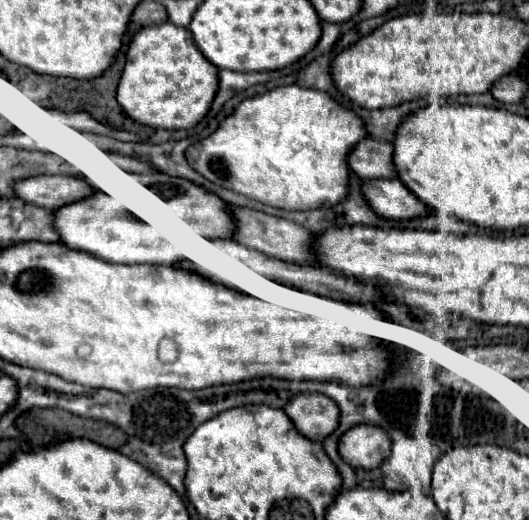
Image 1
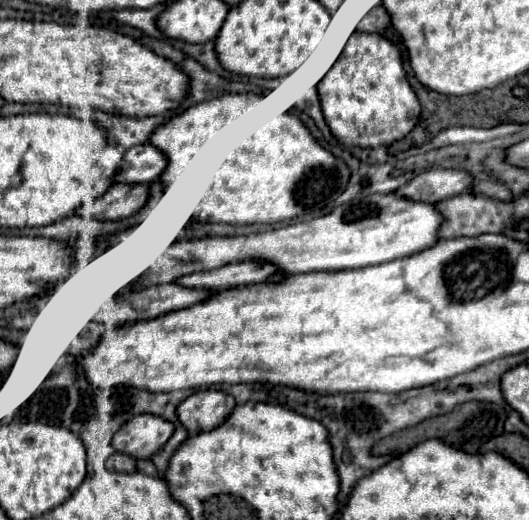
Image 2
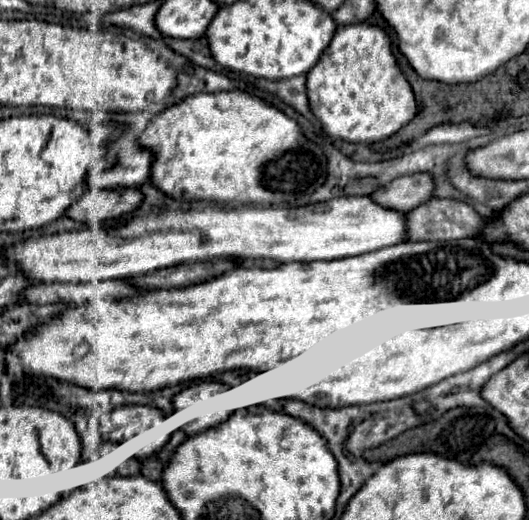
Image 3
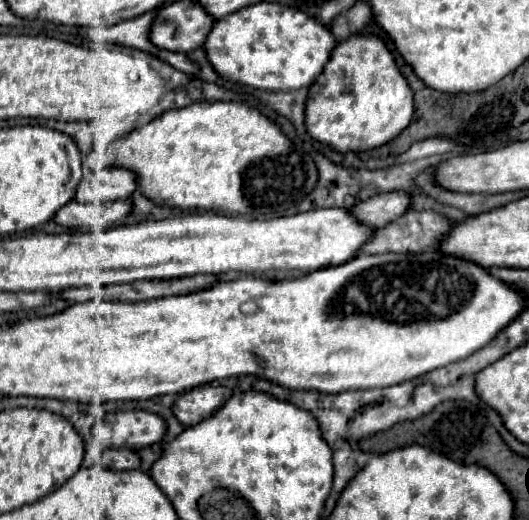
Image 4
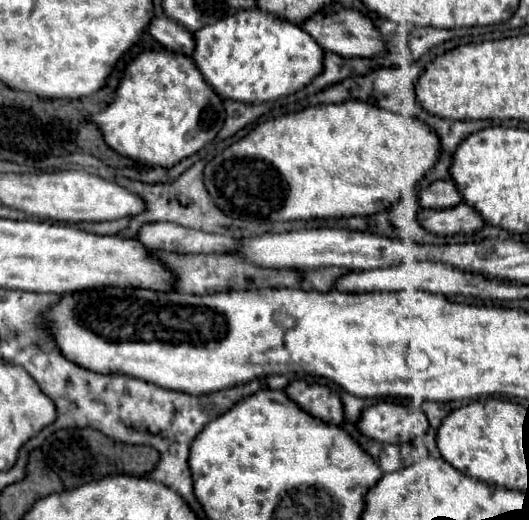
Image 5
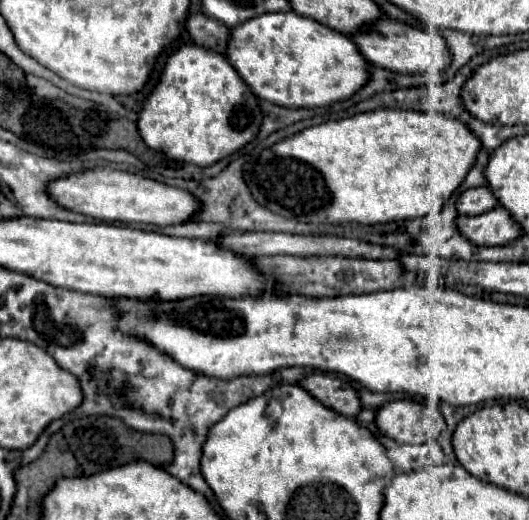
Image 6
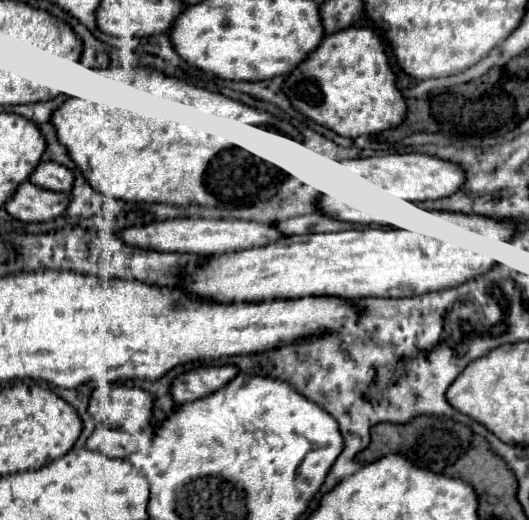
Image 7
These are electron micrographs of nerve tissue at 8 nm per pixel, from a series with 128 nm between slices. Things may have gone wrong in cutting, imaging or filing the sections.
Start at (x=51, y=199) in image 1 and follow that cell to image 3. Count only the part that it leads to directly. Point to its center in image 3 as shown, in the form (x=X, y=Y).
(x=409, y=193)

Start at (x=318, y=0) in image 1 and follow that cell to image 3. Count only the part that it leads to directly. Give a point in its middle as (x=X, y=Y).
(x=188, y=14)

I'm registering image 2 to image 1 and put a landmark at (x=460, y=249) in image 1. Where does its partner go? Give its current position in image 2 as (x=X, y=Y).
(x=68, y=245)

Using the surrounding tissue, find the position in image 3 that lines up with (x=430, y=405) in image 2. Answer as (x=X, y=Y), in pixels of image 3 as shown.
(x=428, y=410)

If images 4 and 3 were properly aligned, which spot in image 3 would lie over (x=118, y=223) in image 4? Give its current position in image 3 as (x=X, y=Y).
(x=116, y=215)

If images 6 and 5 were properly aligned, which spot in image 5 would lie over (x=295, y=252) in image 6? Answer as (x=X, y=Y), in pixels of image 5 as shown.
(x=269, y=254)

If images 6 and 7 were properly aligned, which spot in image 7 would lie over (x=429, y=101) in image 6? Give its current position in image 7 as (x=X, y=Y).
(x=128, y=58)

